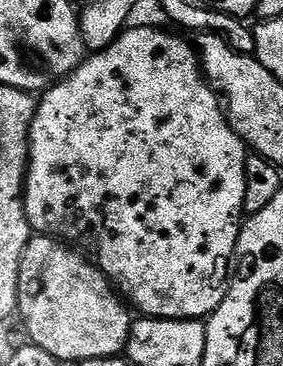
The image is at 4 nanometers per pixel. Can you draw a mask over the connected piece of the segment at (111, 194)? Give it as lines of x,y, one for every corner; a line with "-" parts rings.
133,27
123,30
103,51
83,58
82,64
67,79
55,83
37,100
30,126
30,162
26,164
24,184
26,216
37,234
49,235
85,252
135,312
138,310
151,319
202,321
224,301
232,282
238,232
244,222
244,169
248,148
231,127
218,92
206,82
197,50
191,44
189,47
180,36
169,35
158,27

